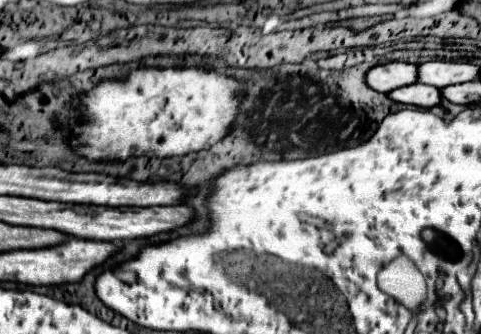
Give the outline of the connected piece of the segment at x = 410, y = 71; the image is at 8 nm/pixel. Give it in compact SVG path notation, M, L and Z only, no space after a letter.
M401 61L375 65L365 73L365 83L379 93L389 93L401 85L411 85L415 81L417 81L417 67Z

